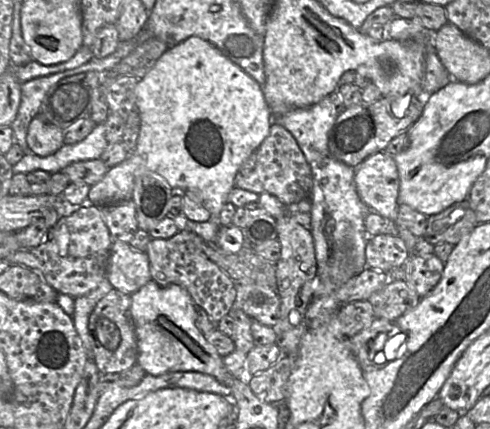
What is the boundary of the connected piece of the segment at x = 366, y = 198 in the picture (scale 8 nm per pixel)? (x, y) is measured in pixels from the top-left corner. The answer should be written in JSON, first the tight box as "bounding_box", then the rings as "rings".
{"bounding_box":[354,151,399,222],"rings":[[[379,151],[368,156],[355,168],[354,182],[361,200],[371,211],[396,222],[399,174],[392,155]]]}

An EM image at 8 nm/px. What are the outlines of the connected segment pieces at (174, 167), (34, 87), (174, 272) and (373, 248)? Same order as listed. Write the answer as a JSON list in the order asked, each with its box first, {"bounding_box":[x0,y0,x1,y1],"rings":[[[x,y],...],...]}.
[{"bounding_box":[87,36,272,223],"rings":[[[192,36],[173,47],[170,47],[157,60],[153,68],[137,82],[134,93],[137,111],[140,116],[140,132],[136,147],[124,161],[113,168],[110,168],[101,181],[91,186],[87,203],[102,207],[104,205],[130,200],[132,198],[135,178],[145,172],[152,172],[162,177],[172,189],[180,189],[183,192],[192,192],[194,195],[198,196],[198,199],[211,213],[210,221],[219,223],[220,212],[227,202],[228,194],[235,187],[234,182],[239,169],[247,158],[253,152],[257,151],[270,132],[272,113],[265,100],[262,86],[238,65],[224,56],[213,44],[199,37]]]},{"bounding_box":[11,67,79,154],"rings":[[[78,67],[34,78],[21,84],[21,102],[11,128],[14,131],[14,142],[19,144],[25,154],[32,152],[27,143],[28,128],[32,119],[38,115],[45,95],[60,80],[75,74],[79,74]]]},{"bounding_box":[145,230,236,324],"rings":[[[182,230],[168,239],[152,238],[145,252],[149,258],[150,274],[160,286],[177,284],[184,287],[195,305],[202,307],[217,324],[233,308],[236,284],[195,245],[194,236],[190,230]]]},{"bounding_box":[365,233,410,273],"rings":[[[380,233],[368,238],[365,257],[371,269],[388,273],[403,268],[410,256],[404,240],[398,235]]]}]

